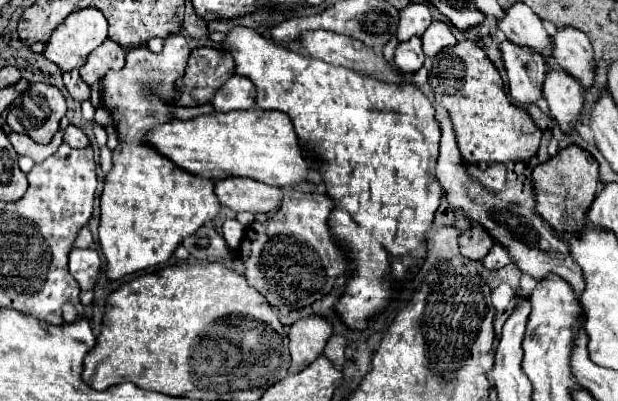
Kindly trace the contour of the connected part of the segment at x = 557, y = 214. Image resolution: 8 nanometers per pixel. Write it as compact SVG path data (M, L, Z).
M569 144L567 148L559 150L557 156L549 158L547 162L535 166L533 170L533 186L537 190L537 210L547 220L553 230L563 236L567 232L581 234L585 226L585 210L591 206L599 184L599 164L597 160L577 144Z

